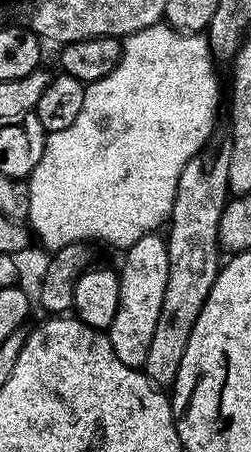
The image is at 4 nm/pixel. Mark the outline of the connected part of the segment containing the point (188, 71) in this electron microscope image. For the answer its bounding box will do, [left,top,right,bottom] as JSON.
[27,21,223,252]

